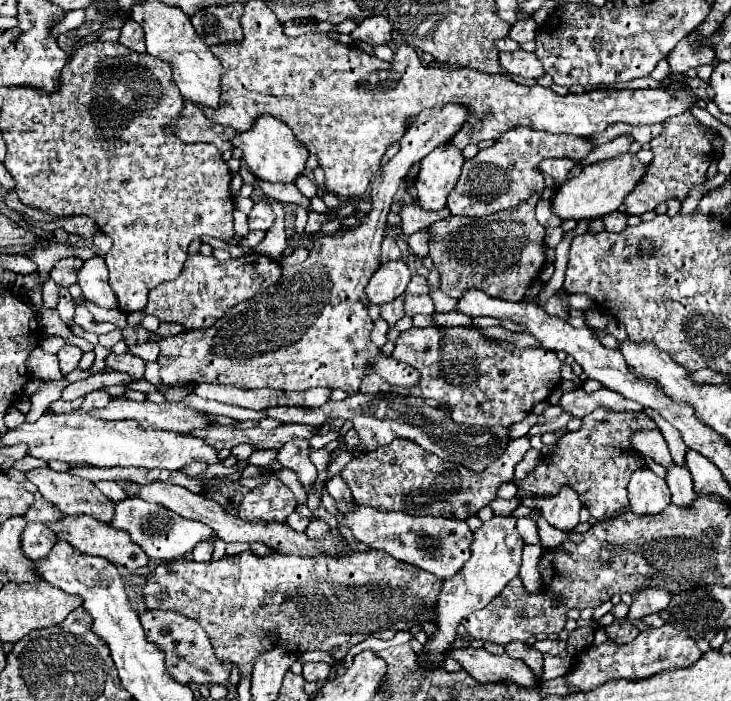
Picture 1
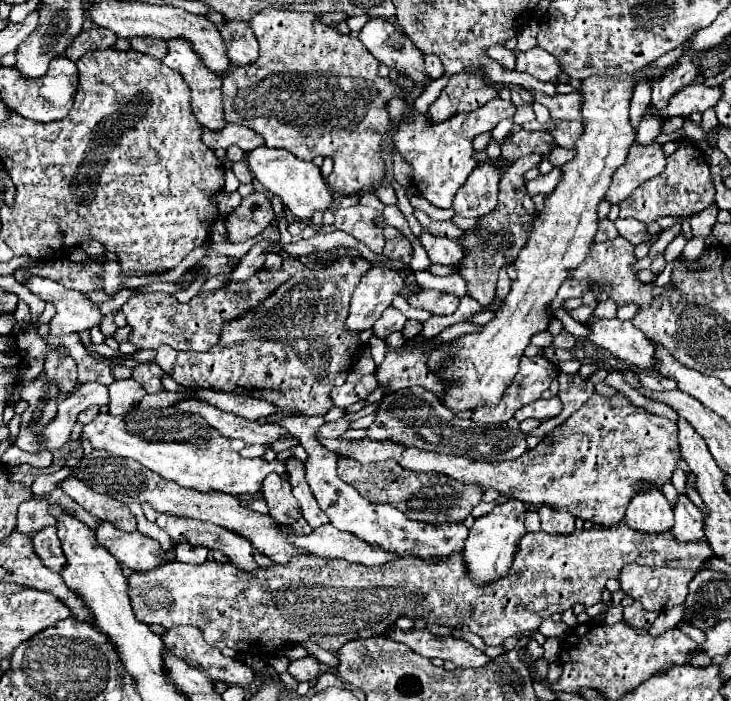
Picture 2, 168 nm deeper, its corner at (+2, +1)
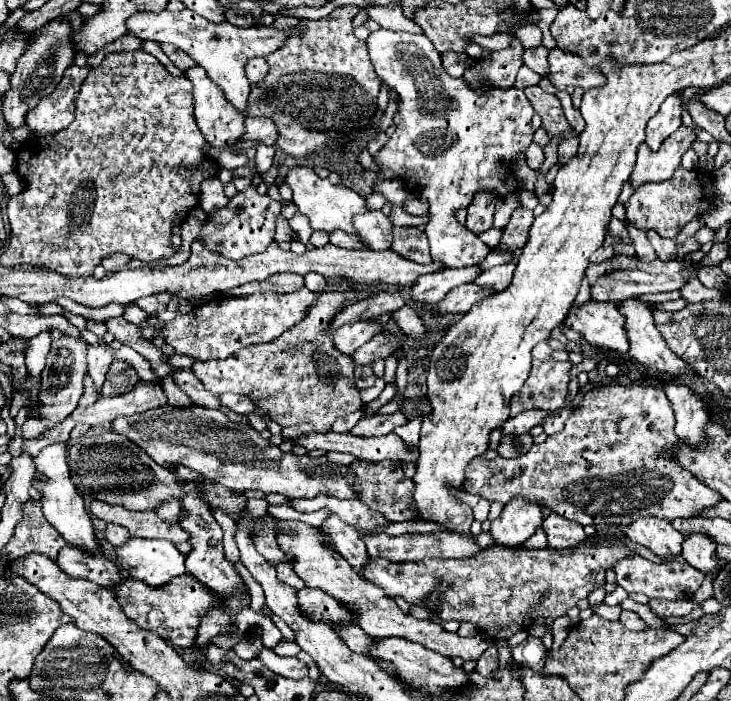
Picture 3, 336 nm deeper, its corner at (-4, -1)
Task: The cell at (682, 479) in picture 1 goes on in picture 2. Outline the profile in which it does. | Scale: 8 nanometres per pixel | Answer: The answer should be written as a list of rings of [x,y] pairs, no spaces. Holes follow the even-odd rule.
[[[679,493],[679,499],[677,499],[677,503],[675,503],[673,535],[675,535],[679,541],[705,539],[701,509],[699,509],[687,495],[683,495],[683,493]]]

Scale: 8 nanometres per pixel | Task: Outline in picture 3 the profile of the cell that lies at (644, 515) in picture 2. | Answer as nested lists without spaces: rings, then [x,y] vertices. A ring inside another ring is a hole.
[[[641,517],[635,523],[627,525],[623,531],[631,541],[645,545],[661,559],[673,559],[681,555],[681,543],[685,537],[675,531],[667,519]]]

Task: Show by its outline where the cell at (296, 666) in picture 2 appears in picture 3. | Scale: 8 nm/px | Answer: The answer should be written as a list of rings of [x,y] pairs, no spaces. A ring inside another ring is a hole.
[[[263,649],[259,659],[277,675],[287,675],[293,679],[301,679],[309,675],[305,663],[301,663],[297,657],[279,657],[271,649]]]

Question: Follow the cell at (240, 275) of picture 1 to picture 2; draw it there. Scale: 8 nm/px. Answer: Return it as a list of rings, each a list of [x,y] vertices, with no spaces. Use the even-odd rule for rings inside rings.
[[[259,269],[247,281],[225,283],[221,289],[201,293],[187,303],[179,303],[169,293],[133,293],[121,309],[127,317],[127,325],[133,329],[129,341],[139,349],[157,349],[159,345],[167,343],[177,351],[207,351],[219,341],[221,325],[227,319],[235,319],[243,315],[247,309],[261,303],[287,279],[289,275],[285,271]]]

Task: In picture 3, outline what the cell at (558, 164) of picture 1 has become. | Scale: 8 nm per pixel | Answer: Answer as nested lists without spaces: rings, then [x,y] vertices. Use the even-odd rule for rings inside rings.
[[[577,137],[563,139],[563,141],[561,141],[561,145],[559,145],[559,163],[561,163],[561,165],[565,165],[571,157],[575,157],[577,147],[579,147],[579,139],[577,139]]]

